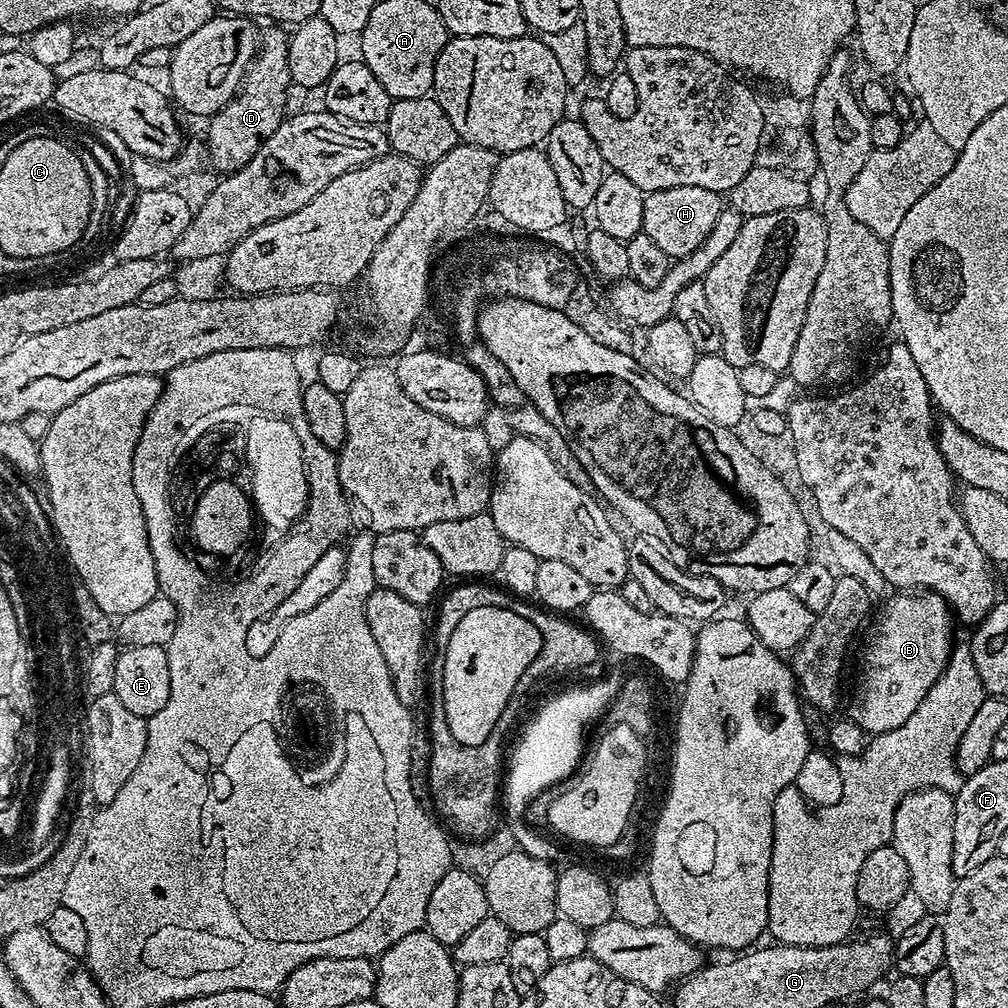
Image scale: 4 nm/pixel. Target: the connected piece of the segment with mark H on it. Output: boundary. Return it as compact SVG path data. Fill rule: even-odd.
M674 186L672 189L649 192L642 206L642 231L650 234L650 239L661 250L666 250L668 257L683 258L698 250L698 246L706 242L710 230L714 230L714 222L718 222L722 207L720 200L721 193L697 186Z

